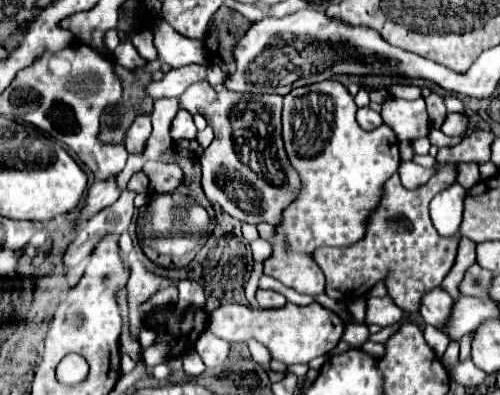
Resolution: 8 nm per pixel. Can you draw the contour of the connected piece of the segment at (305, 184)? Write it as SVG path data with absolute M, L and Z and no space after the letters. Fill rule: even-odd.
M334 79L298 87L284 97L282 137L284 137L284 147L290 161L300 173L302 189L296 201L284 209L284 215L282 215L284 221L280 227L276 227L274 255L264 263L264 273L296 289L298 293L308 293L308 295L324 293L324 273L312 261L310 253L322 245L352 245L354 241L360 241L366 231L368 215L380 203L384 181L392 177L400 165L398 139L394 137L394 131L386 123L374 131L364 131L356 123L354 115L356 115L356 103L352 95L340 81L334 81Z

